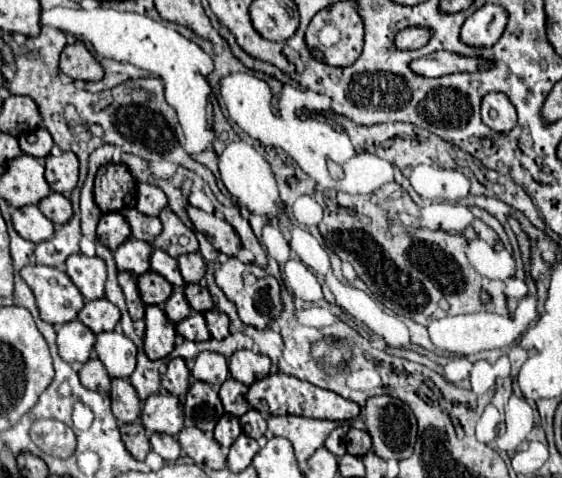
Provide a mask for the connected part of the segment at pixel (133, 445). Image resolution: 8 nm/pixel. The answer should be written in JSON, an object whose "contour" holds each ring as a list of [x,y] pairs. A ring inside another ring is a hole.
{"contour":[[[134,421],[134,423],[128,423],[128,425],[120,425],[120,433],[122,433],[122,439],[124,439],[124,445],[128,447],[128,451],[144,461],[146,455],[150,453],[150,441],[146,437],[146,429],[140,421]]]}

